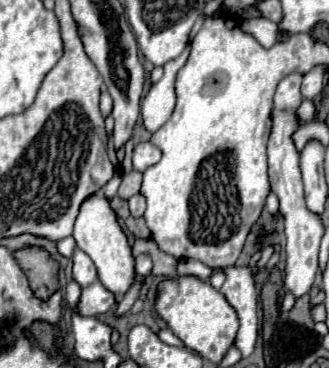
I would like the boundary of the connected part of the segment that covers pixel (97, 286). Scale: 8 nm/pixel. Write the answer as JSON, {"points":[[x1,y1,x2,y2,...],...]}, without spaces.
{"points":[[99,281,91,283,81,291,79,303,77,303,77,313,81,317,97,317,107,313,115,303,115,295,107,291]]}

